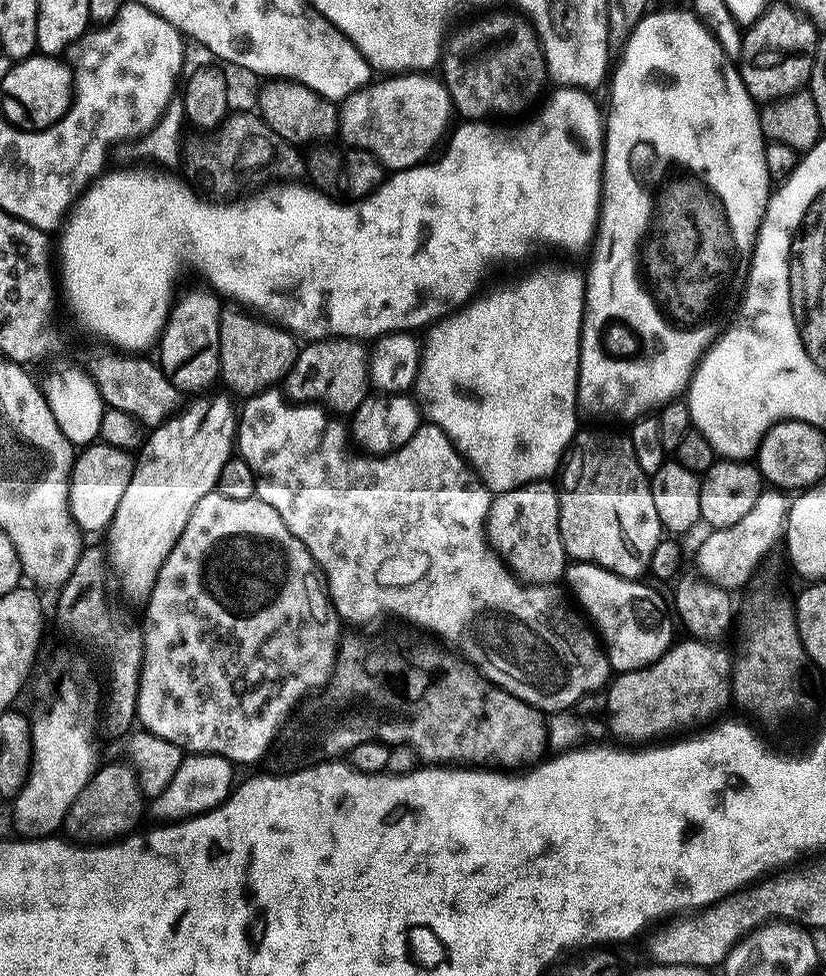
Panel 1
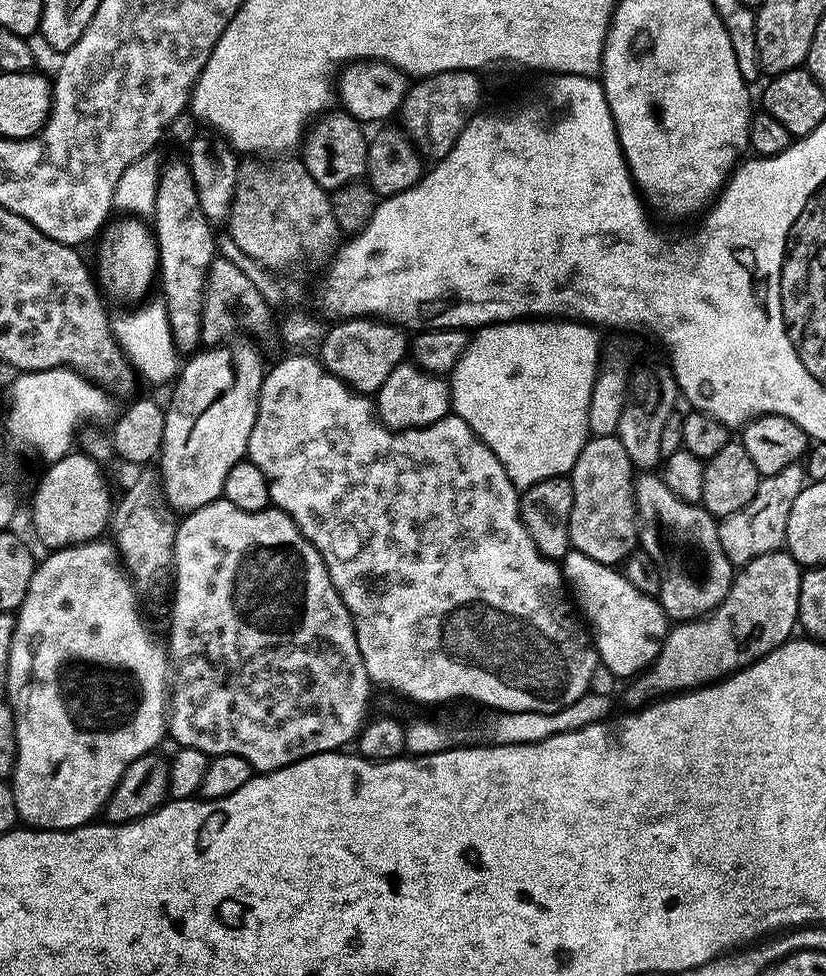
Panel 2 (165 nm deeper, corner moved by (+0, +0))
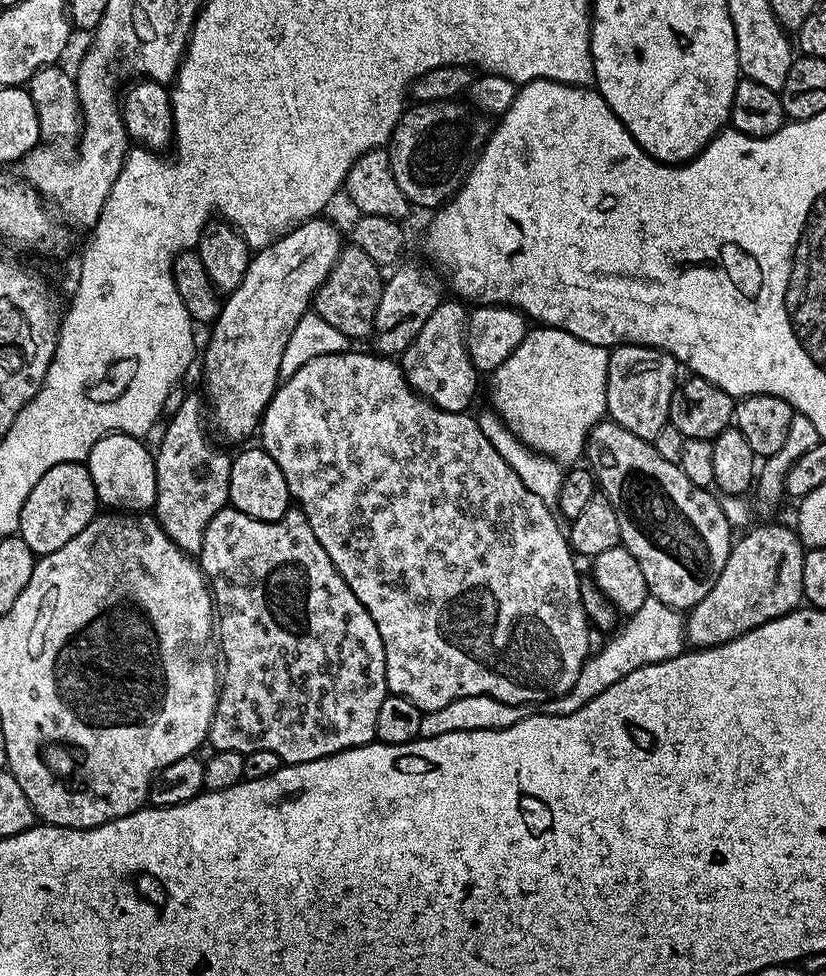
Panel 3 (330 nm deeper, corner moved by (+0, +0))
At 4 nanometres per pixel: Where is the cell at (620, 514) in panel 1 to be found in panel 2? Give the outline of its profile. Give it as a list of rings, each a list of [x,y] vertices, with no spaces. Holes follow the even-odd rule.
[[[592,436],[582,446],[570,473],[574,506],[570,510],[570,545],[575,551],[613,566],[623,565],[638,548],[634,469],[620,437]]]

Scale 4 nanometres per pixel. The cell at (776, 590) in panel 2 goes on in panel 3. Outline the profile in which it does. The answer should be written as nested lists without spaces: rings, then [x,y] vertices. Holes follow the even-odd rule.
[[[784,524],[756,527],[749,527],[733,543],[714,590],[687,613],[684,634],[693,649],[716,648],[801,607],[805,545],[789,525],[789,529]]]

